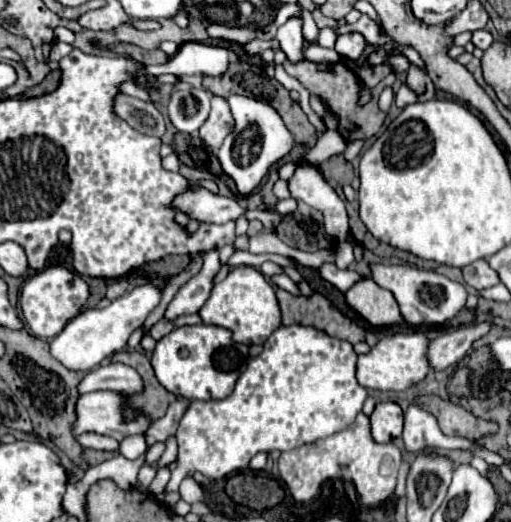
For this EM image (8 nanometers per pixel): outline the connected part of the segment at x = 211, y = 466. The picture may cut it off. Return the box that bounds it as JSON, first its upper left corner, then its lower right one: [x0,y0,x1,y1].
[167,327,367,491]

